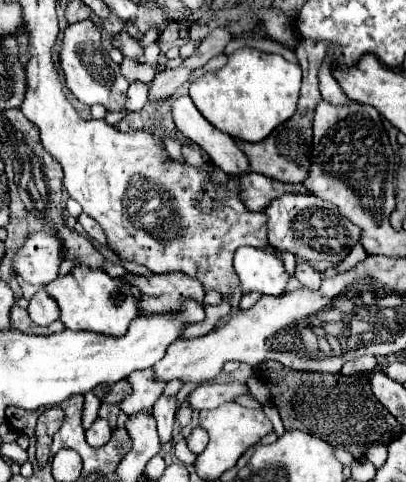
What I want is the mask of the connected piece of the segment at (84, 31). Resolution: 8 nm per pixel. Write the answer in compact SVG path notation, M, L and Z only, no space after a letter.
M79 21L79 23L73 23L65 29L63 45L61 45L61 51L59 51L59 63L61 63L69 91L81 103L87 103L87 105L101 103L111 113L123 109L129 83L121 75L119 65L115 61L111 61L107 49L103 49L101 31L97 29L97 25L93 21L83 21L83 23Z

